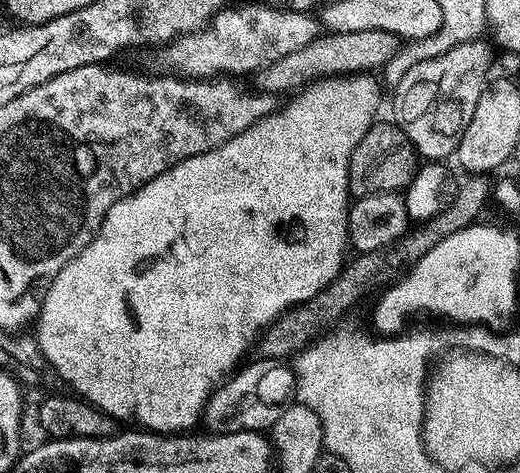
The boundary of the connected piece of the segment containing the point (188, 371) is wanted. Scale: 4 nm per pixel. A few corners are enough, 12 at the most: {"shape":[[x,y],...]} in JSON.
{"shape":[[373,72],[120,199],[36,336],[182,435],[348,257]]}

